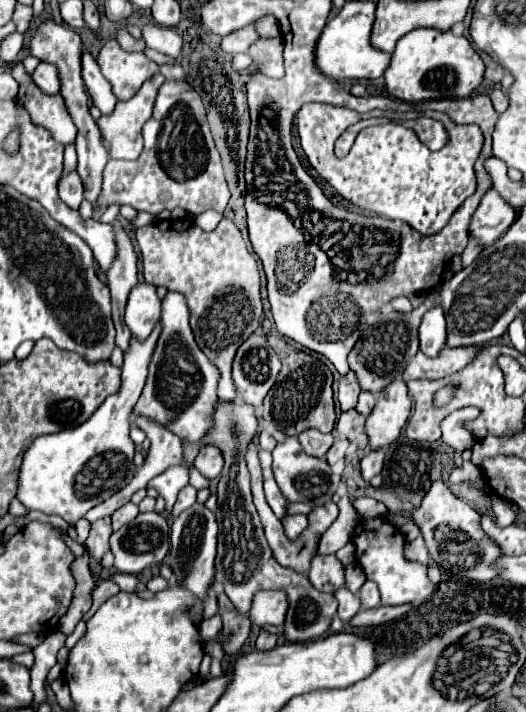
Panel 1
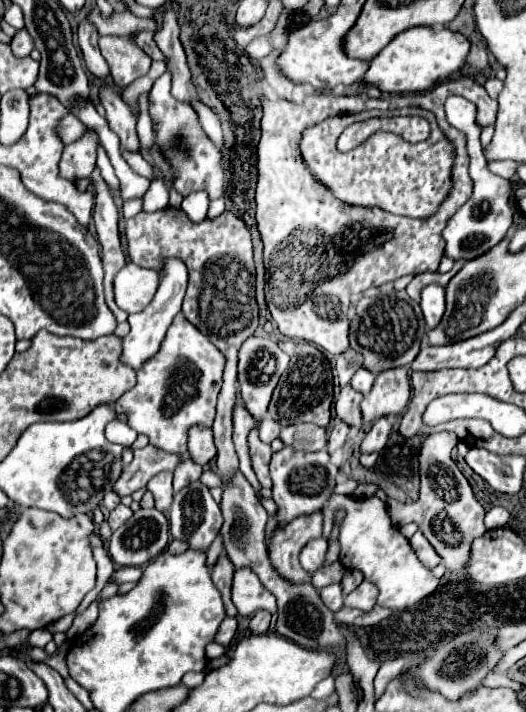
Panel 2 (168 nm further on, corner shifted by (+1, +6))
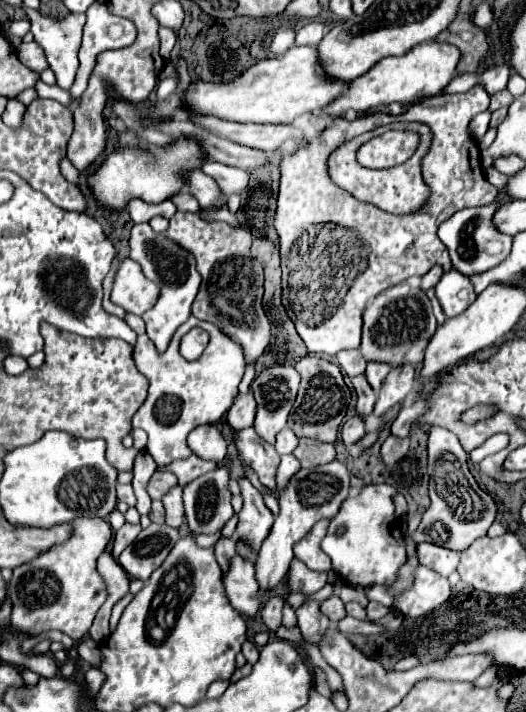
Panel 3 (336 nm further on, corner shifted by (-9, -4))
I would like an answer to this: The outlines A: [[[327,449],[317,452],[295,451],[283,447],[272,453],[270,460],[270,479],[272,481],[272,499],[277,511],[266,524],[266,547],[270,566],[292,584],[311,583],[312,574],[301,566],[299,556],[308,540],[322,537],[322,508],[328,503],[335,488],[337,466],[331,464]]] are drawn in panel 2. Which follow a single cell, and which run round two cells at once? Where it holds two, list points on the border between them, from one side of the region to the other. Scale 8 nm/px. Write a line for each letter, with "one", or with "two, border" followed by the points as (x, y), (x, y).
A: two, border (321, 511), (314, 511), (307, 515), (298, 515), (286, 523), (271, 538), (267, 548)

